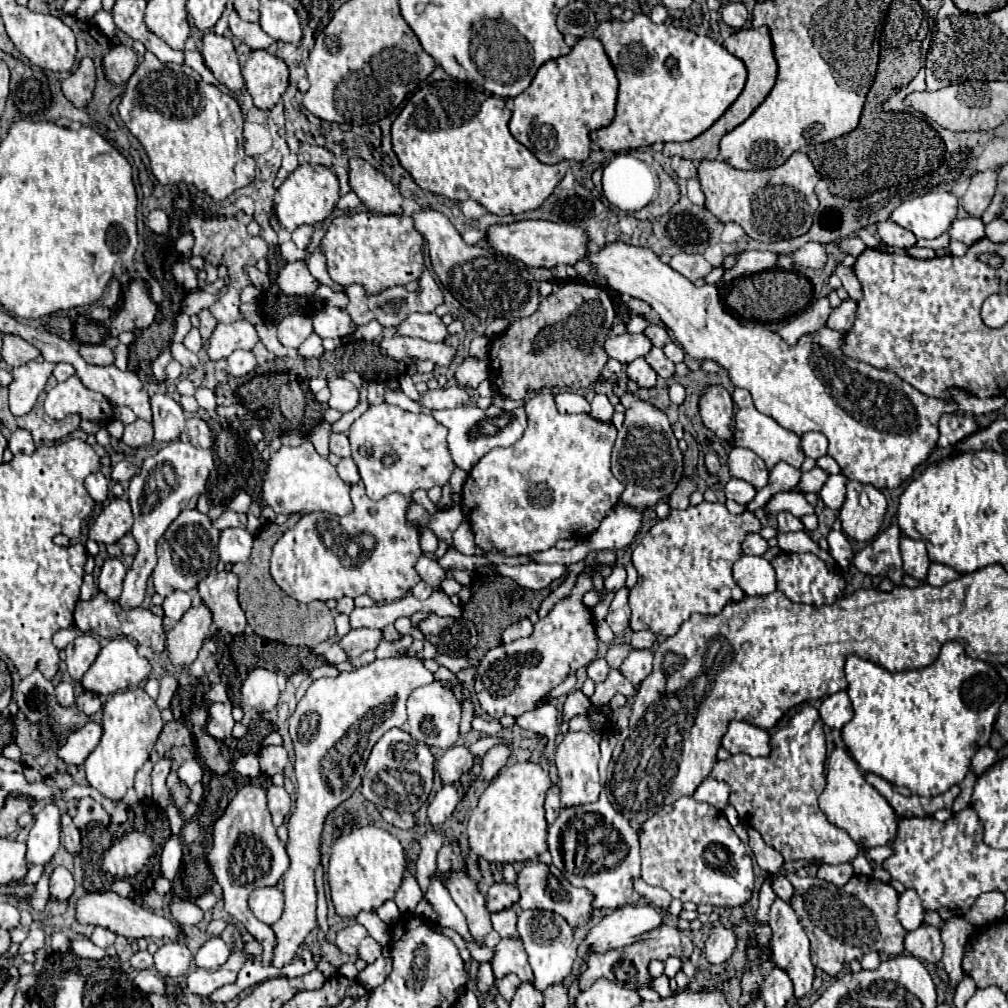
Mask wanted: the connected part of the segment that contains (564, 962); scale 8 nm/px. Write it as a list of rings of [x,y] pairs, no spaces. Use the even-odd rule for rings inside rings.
[[[521,910],[519,912],[519,922],[517,922],[519,936],[523,940],[525,952],[529,956],[529,964],[535,974],[533,986],[537,990],[545,990],[547,986],[561,982],[569,976],[571,964],[577,952],[577,942],[573,938],[573,928],[567,924],[567,920],[555,912],[547,910]]]

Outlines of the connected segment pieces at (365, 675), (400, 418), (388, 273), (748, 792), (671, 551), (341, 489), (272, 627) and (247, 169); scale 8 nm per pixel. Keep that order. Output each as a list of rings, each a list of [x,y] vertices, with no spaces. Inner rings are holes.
[[[405,650],[397,656],[377,658],[371,664],[357,666],[351,672],[341,672],[335,678],[315,680],[289,718],[289,734],[295,744],[297,802],[287,824],[287,854],[291,866],[283,876],[285,910],[271,926],[277,938],[272,965],[277,968],[295,958],[307,934],[317,926],[313,872],[319,864],[319,834],[325,816],[345,802],[361,784],[363,768],[377,740],[389,728],[401,728],[407,722],[405,704],[411,692],[433,680],[433,674],[423,666],[423,658],[417,654],[409,656]]]
[[[385,402],[369,406],[369,410],[351,424],[347,436],[367,496],[373,500],[381,500],[391,492],[411,496],[419,488],[429,490],[433,486],[443,486],[455,470],[447,448],[447,432],[429,412],[413,414]],[[387,454],[397,456],[397,460],[389,466],[383,462]]]
[[[359,212],[353,216],[341,216],[331,222],[327,228],[325,238],[321,240],[321,248],[327,256],[327,270],[333,282],[349,286],[349,284],[363,284],[369,294],[381,292],[391,286],[405,286],[411,280],[419,280],[423,272],[423,236],[413,228],[411,216],[385,216],[385,214],[371,214]]]
[[[805,706],[797,714],[793,714],[785,728],[777,728],[771,734],[771,746],[773,750],[769,756],[751,758],[747,754],[737,754],[727,760],[719,760],[711,772],[711,778],[729,784],[731,788],[729,804],[737,810],[741,824],[747,828],[755,828],[765,840],[765,844],[781,852],[785,860],[821,860],[825,864],[851,862],[857,856],[859,846],[845,830],[831,824],[817,804],[819,794],[825,790],[825,758],[827,758],[825,732],[819,710],[813,706]]]
[[[701,502],[699,506],[689,506],[687,510],[673,510],[669,518],[657,520],[655,526],[639,540],[639,544],[633,550],[633,564],[639,572],[637,584],[629,592],[629,606],[631,606],[631,630],[649,630],[661,636],[673,636],[679,632],[681,624],[691,618],[691,614],[707,614],[713,616],[721,612],[721,608],[727,602],[741,600],[745,594],[743,590],[733,582],[731,566],[735,560],[741,558],[741,542],[747,532],[759,532],[761,522],[753,512],[743,514],[729,514],[725,504],[711,504]]]
[[[305,438],[299,446],[281,446],[271,454],[261,482],[261,498],[265,506],[271,506],[277,514],[321,510],[343,516],[351,512],[349,484],[337,476],[335,466],[327,458],[317,454],[309,438]]]
[[[265,524],[253,542],[253,552],[247,562],[233,564],[233,572],[239,576],[239,604],[247,616],[247,624],[253,628],[253,632],[261,638],[275,640],[287,646],[307,646],[313,648],[319,642],[325,642],[327,638],[335,636],[335,624],[329,608],[325,602],[313,602],[313,604],[301,604],[281,592],[281,588],[275,584],[275,580],[269,574],[269,556],[273,544],[283,534],[283,528],[279,524]]]
[[[147,52],[127,82],[127,90],[119,102],[119,116],[129,132],[143,144],[151,172],[159,184],[187,182],[215,200],[225,200],[235,190],[247,186],[255,174],[255,160],[243,152],[243,114],[239,102],[217,86],[203,82],[203,78],[185,64],[167,64]]]

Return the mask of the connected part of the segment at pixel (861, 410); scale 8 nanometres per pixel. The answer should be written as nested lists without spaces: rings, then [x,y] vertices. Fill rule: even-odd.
[[[613,242],[607,244],[603,250],[599,250],[597,254],[589,254],[587,258],[591,258],[591,262],[597,266],[597,272],[609,280],[609,286],[613,290],[647,302],[661,316],[663,324],[675,332],[677,342],[683,346],[683,350],[689,356],[699,360],[711,358],[719,362],[723,368],[727,368],[731,382],[751,392],[759,412],[775,418],[783,428],[795,432],[797,436],[811,430],[823,432],[829,440],[827,454],[835,458],[835,462],[841,466],[841,472],[851,480],[857,480],[861,484],[871,484],[879,490],[897,488],[913,474],[913,470],[935,448],[939,436],[937,422],[941,414],[957,412],[957,404],[953,400],[927,396],[917,388],[913,388],[911,384],[907,384],[905,380],[897,378],[889,370],[877,370],[861,360],[841,354],[845,336],[837,330],[821,328],[819,332],[803,336],[795,348],[787,348],[785,342],[775,332],[767,330],[763,324],[739,322],[737,318],[733,318],[721,306],[715,284],[711,286],[705,284],[697,288],[679,272],[663,264],[647,248]]]

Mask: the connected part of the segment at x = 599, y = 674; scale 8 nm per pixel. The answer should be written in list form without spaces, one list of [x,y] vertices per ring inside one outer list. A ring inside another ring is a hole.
[[[597,658],[597,660],[593,660],[593,662],[587,666],[587,676],[589,676],[595,684],[603,682],[603,680],[607,678],[607,672],[609,672],[609,666],[607,666],[607,662],[605,662],[603,658]]]

